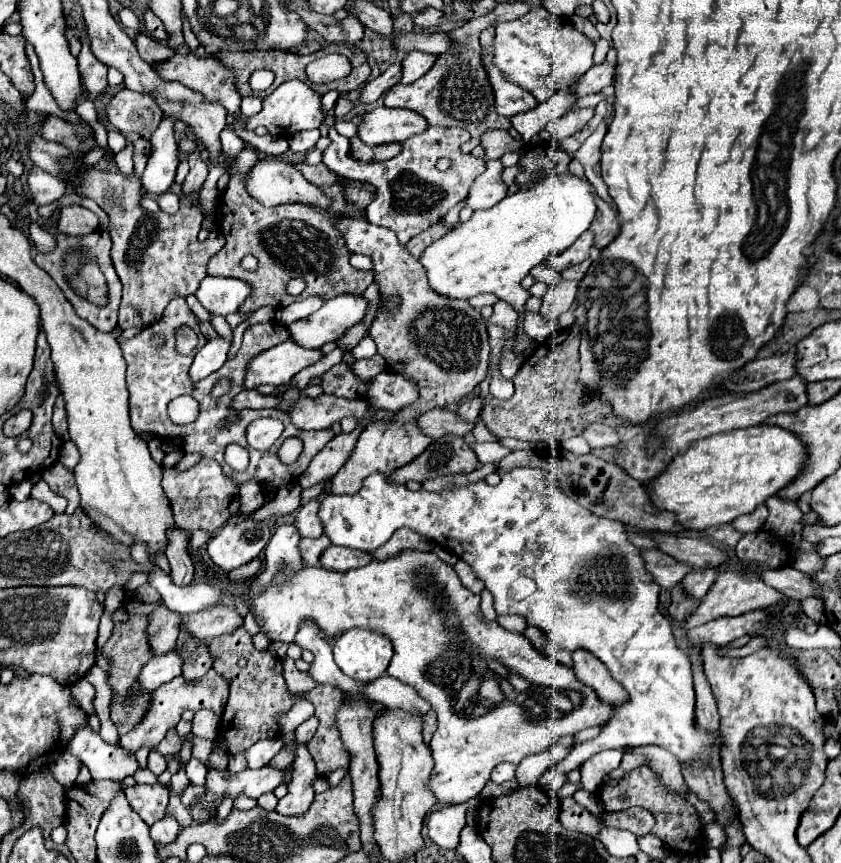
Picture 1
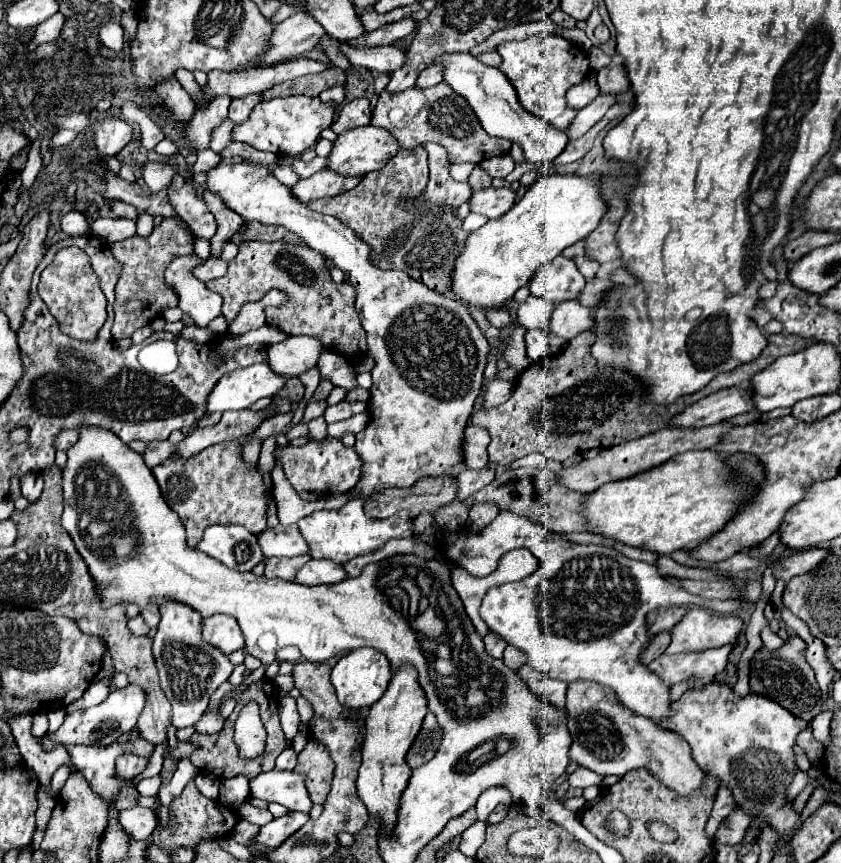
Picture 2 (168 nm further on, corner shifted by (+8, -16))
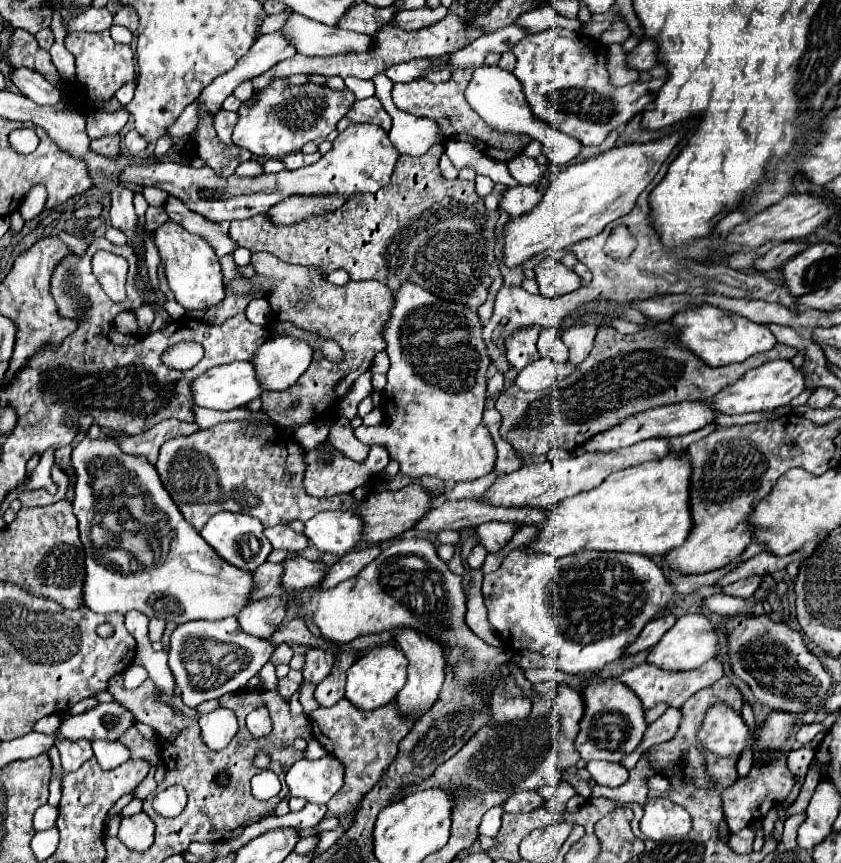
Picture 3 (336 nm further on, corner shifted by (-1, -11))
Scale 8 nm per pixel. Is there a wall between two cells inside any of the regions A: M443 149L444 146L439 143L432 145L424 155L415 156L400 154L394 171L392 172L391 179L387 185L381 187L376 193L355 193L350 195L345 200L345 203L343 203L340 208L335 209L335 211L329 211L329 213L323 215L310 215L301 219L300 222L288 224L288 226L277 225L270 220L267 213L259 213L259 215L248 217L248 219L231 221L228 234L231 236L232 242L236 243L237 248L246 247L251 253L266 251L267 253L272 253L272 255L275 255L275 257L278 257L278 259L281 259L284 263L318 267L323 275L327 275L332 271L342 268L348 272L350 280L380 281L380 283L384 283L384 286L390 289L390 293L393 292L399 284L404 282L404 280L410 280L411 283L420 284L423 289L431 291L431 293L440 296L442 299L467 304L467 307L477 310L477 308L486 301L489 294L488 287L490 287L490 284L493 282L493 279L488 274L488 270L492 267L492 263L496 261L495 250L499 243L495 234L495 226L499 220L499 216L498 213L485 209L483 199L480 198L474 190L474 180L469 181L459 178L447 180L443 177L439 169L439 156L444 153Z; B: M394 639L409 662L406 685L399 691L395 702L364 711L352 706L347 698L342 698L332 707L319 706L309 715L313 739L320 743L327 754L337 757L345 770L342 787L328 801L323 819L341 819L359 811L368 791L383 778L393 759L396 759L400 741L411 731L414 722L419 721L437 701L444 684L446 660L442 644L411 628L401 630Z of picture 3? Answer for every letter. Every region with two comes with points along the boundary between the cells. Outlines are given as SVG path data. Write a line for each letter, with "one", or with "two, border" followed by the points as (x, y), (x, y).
A: one
B: two, border (395, 702), (396, 710), (413, 723)

